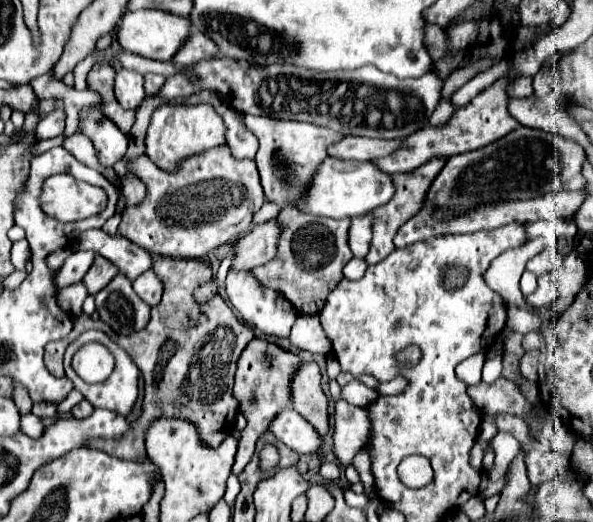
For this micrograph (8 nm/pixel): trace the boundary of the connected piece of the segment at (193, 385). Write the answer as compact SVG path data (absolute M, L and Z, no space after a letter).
M160 256L152 268L164 282L164 296L162 302L152 308L150 322L144 330L132 336L118 336L100 320L80 314L74 320L72 332L64 340L50 342L44 350L44 362L54 376L64 376L62 356L70 340L76 340L82 332L92 328L104 330L128 352L144 376L142 416L132 424L132 432L122 440L90 440L88 446L132 462L146 460L144 436L150 422L158 418L186 418L188 422L194 422L202 444L212 448L216 448L230 434L230 422L238 416L238 400L232 396L236 360L242 348L252 340L252 328L240 322L220 296L214 296L208 302L198 302L194 298L194 288L200 286L200 280L202 284L212 282L212 268L206 262Z

